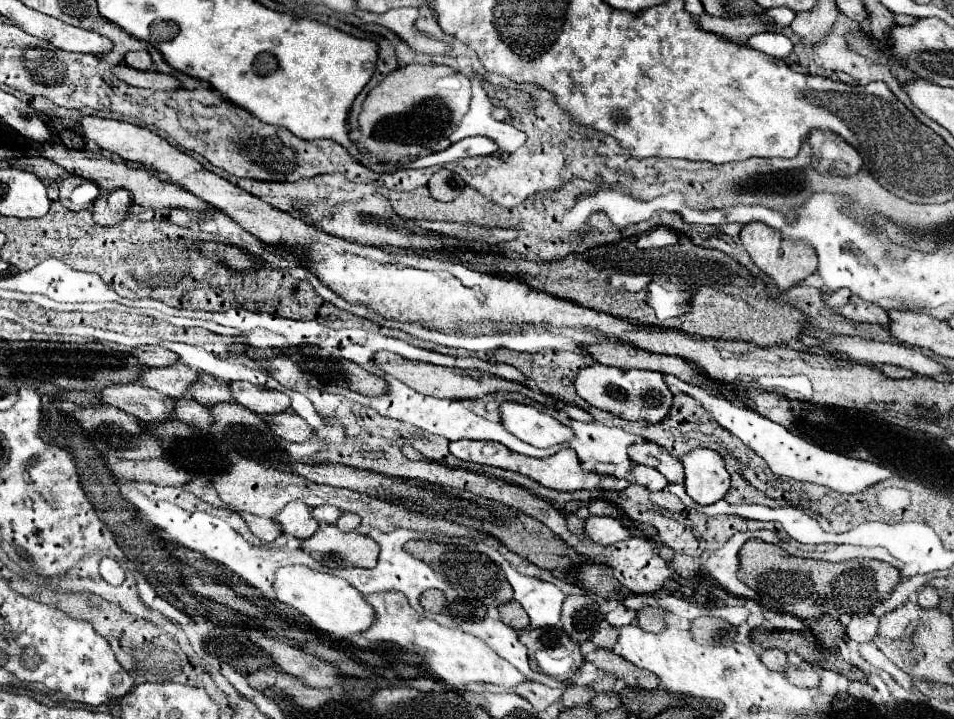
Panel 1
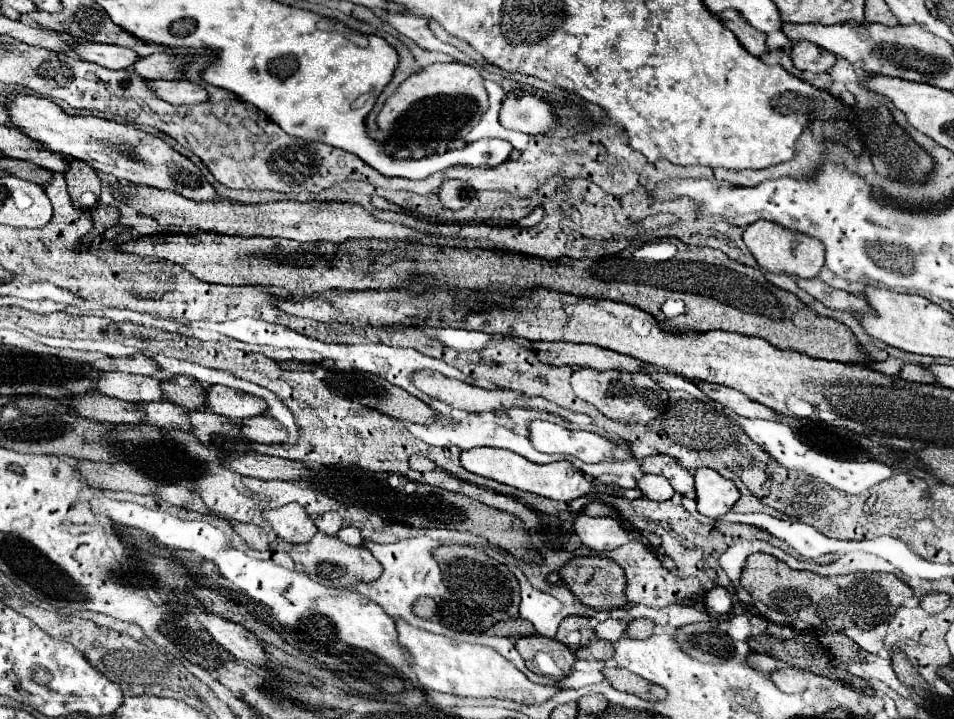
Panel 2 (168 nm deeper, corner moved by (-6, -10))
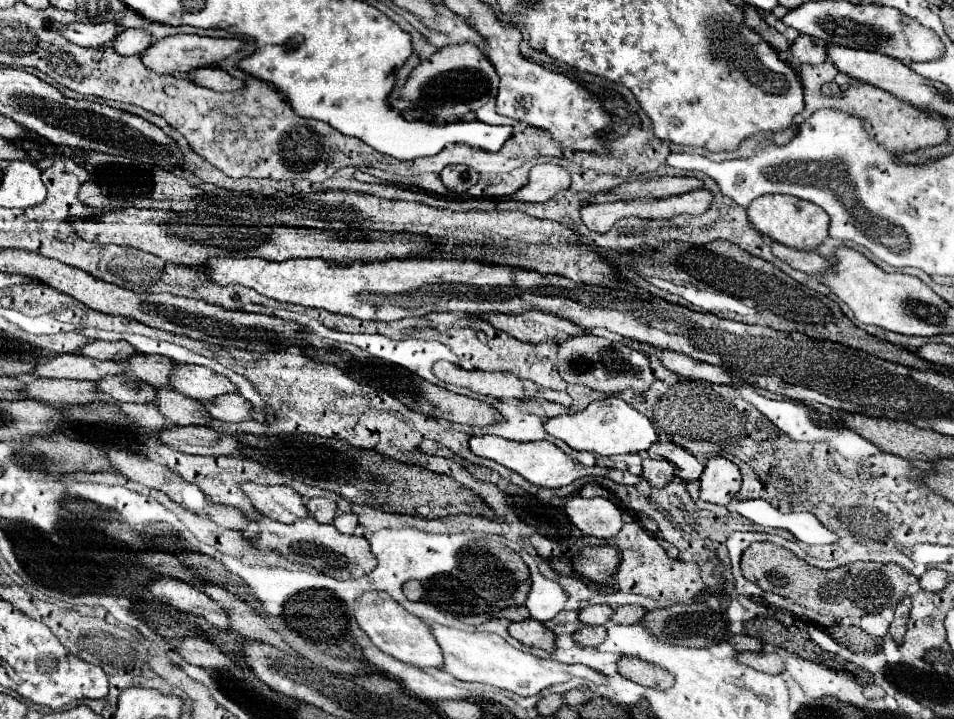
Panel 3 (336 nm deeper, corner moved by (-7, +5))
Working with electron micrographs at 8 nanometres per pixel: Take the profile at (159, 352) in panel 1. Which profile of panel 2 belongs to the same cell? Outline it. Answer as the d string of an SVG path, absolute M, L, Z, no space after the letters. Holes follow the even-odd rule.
M135 354L135 356L127 356L127 358L113 358L111 366L113 366L113 370L119 370L119 372L147 374L147 376L151 376L159 370L157 364L153 364L153 360L143 354Z

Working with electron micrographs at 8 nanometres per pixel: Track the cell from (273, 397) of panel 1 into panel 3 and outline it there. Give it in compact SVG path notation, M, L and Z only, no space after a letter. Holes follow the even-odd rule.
M176 365L170 385L172 389L198 401L212 401L214 397L236 391L228 377L222 377L200 365Z

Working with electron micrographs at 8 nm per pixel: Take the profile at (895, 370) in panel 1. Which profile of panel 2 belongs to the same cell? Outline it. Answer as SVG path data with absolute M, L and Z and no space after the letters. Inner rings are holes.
M905 364L899 376L909 382L919 382L919 384L935 382L935 376L931 374L931 370L927 366L917 366L917 364Z

